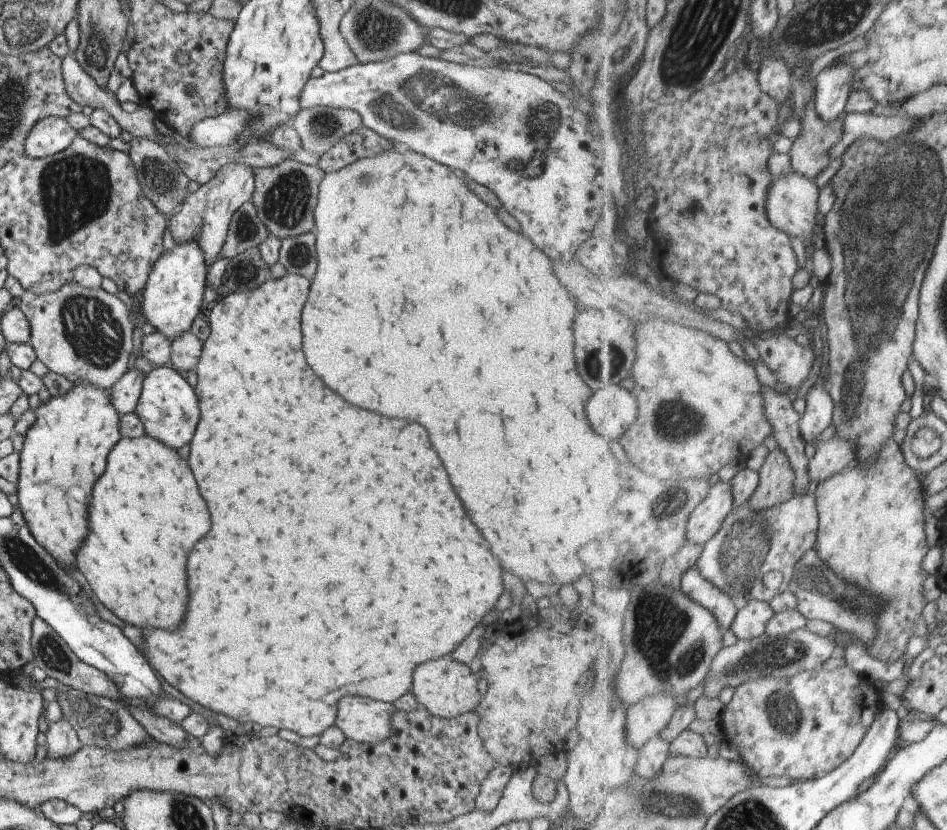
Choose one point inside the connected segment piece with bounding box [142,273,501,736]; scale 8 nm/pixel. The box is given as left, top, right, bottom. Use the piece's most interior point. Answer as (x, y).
(334, 501)

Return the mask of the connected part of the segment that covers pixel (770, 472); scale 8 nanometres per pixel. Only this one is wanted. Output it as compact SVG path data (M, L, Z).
M776 448L769 452L759 473L759 486L749 500L753 510L767 511L796 495L796 469L783 450Z

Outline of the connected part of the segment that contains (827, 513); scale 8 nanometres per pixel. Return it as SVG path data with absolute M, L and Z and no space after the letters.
M891 439L888 443L885 443L881 454L875 463L863 463L862 461L859 462L859 464L854 463L842 473L833 475L826 481L821 481L819 484L814 486L816 491L815 506L819 513L819 527L815 547L818 550L819 556L836 572L838 577L841 577L849 584L853 584L865 593L883 600L886 605L886 607L883 607L882 611L878 614L878 621L876 622L878 635L871 644L867 643L865 645L863 642L860 642L859 638L857 638L857 636L853 633L843 632L839 630L839 628L835 627L836 635L831 636L831 638L837 642L837 648L839 650L842 650L840 648L845 646L845 644L859 644L871 657L883 662L897 662L897 660L905 654L905 650L907 650L907 644L909 644L911 636L918 633L916 630L918 622L921 620L921 617L923 617L923 610L927 608L930 598L925 595L925 580L927 580L927 576L929 576L929 574L923 570L923 560L925 560L925 556L927 556L927 552L929 552L927 536L925 536L925 508L923 508L923 506L925 506L925 500L923 500L923 490L921 490L922 482L917 480L917 476L915 476L915 474L916 472L908 465L902 446L899 446L895 440Z

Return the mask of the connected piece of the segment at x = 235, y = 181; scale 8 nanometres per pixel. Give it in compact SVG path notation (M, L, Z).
M226 164L222 166L208 183L199 184L195 192L189 193L180 204L179 210L173 212L167 219L166 228L174 242L196 241L204 256L206 272L208 266L218 260L221 247L227 236L230 216L247 201L251 201L254 189L252 169L248 166Z

